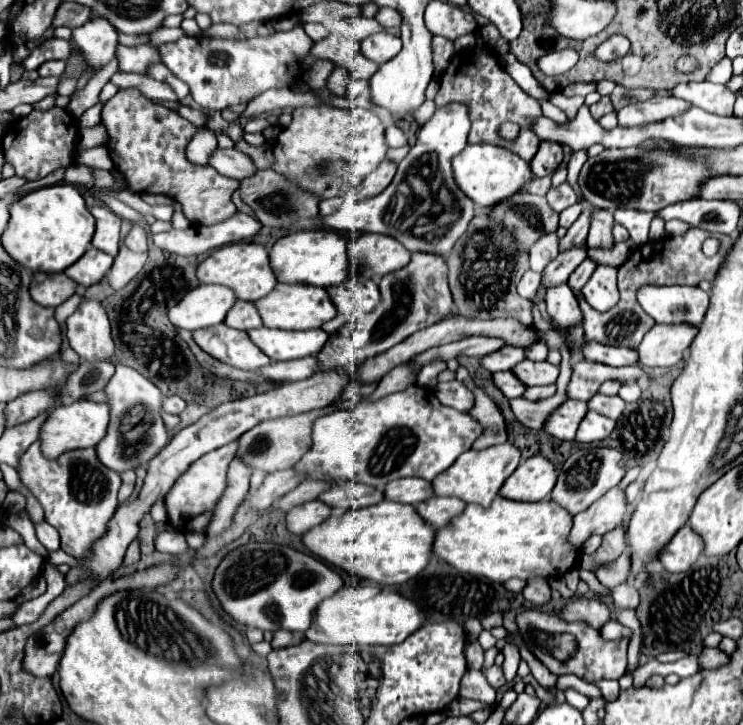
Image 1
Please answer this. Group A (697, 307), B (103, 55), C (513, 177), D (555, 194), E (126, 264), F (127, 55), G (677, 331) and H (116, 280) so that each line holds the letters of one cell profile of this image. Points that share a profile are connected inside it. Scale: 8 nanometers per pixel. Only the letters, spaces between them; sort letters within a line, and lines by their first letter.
A
B
C
D
E H
F
G

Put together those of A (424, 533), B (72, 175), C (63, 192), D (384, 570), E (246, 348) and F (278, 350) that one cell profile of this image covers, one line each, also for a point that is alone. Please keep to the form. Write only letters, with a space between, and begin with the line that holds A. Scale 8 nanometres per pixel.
A D
B
C
E
F

